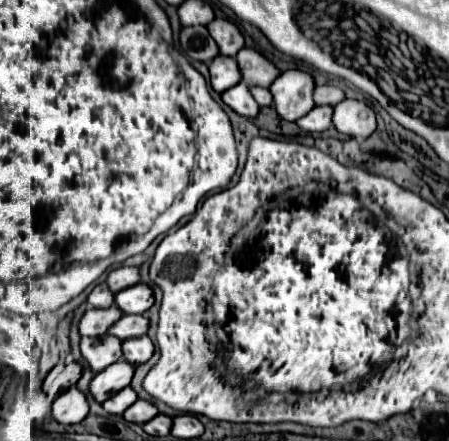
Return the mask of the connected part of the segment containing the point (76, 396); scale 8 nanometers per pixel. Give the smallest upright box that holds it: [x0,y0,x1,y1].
[53,386,89,424]

